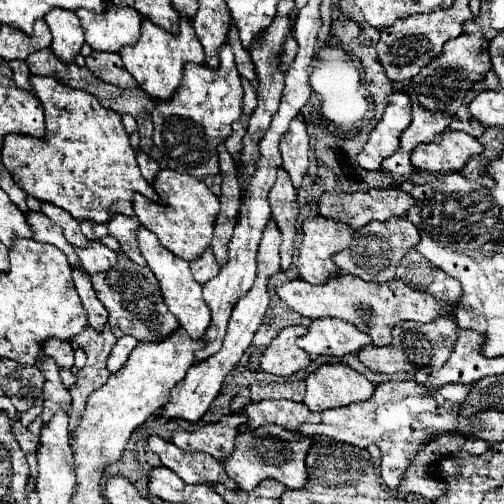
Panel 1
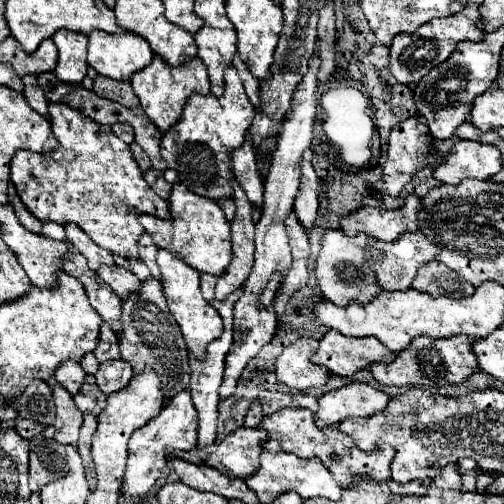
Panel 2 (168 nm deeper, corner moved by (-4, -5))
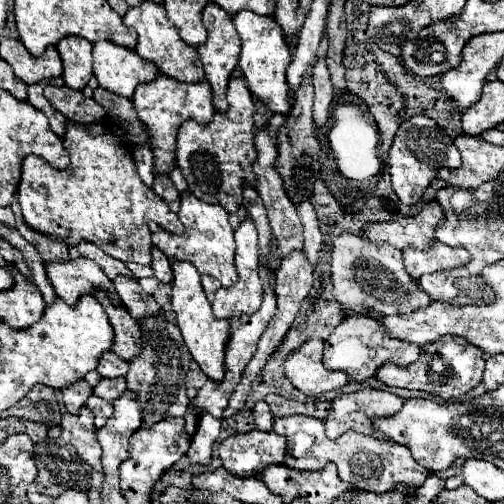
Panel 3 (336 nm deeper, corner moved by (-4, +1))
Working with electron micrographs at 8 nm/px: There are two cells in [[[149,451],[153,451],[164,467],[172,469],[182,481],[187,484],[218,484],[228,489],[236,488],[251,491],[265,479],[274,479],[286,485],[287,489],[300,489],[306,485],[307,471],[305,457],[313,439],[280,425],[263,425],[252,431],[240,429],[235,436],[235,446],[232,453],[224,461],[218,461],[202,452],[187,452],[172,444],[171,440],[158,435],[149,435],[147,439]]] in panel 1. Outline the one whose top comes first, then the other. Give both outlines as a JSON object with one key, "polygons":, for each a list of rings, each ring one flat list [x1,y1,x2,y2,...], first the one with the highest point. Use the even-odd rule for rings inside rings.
{"polygons":[[[263,425,252,431,240,429,235,436,235,446,226,460,221,461,228,477,238,488,251,491,265,479,274,479,286,485,287,489,300,489,306,485,307,471,305,457,313,439,280,425]],[[149,435,147,441,149,451,158,455,162,465,172,469,187,484,221,483,230,490,238,488,216,458,202,452,184,451,158,435]]]}

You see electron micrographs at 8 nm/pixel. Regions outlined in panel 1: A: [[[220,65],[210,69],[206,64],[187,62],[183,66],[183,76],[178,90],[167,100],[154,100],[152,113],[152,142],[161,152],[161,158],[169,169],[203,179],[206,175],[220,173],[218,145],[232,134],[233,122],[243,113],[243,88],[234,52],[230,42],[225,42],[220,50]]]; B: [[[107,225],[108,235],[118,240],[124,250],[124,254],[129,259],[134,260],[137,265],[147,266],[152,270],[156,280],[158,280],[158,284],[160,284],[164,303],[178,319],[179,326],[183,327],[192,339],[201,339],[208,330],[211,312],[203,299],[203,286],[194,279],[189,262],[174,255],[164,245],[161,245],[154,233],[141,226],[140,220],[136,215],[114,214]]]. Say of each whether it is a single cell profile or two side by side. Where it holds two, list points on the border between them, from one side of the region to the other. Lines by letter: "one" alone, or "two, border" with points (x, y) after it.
A: one
B: two, border (140, 225), (136, 230), (136, 241), (139, 252), (147, 265)

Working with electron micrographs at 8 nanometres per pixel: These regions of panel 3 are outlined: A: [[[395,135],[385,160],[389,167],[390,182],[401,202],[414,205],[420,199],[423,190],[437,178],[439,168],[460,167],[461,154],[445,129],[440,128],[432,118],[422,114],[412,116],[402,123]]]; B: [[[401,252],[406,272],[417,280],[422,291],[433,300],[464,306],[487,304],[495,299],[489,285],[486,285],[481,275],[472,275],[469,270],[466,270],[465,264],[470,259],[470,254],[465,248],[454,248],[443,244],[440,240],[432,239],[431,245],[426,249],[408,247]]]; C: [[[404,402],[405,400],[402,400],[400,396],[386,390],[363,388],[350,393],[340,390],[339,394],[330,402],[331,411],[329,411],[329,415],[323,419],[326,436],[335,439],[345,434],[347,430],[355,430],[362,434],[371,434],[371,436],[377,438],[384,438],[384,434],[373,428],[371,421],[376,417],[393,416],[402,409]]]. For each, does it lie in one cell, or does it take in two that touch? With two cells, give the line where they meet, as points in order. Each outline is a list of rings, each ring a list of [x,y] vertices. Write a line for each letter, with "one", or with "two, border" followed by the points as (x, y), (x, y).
A: one
B: two, border (464, 267), (451, 267), (424, 273), (418, 280)
C: one

